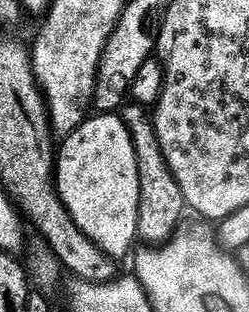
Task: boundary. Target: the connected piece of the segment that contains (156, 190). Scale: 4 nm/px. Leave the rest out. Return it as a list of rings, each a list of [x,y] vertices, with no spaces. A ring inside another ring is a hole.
[[[128,103],[121,112],[132,144],[136,150],[136,160],[139,164],[140,206],[138,239],[149,246],[162,246],[172,239],[180,229],[183,212],[186,213],[185,197],[178,181],[175,180],[170,166],[163,156],[158,136],[154,131],[150,111],[137,103]],[[179,226],[179,227],[178,227]],[[145,241],[145,242],[144,242]]]

